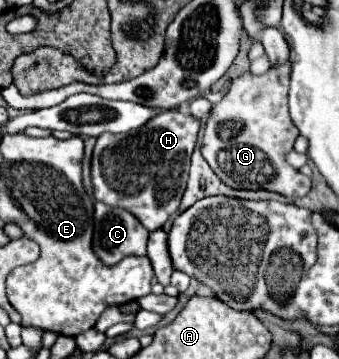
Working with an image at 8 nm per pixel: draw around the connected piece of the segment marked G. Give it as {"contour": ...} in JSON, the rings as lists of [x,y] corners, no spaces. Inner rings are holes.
{"contour":[[[285,61],[279,67],[267,69],[263,75],[253,75],[251,71],[243,73],[237,77],[229,89],[229,93],[219,101],[213,109],[211,115],[205,123],[205,135],[203,135],[203,145],[201,153],[209,167],[215,171],[215,175],[229,187],[233,189],[267,189],[275,191],[283,197],[305,197],[311,189],[311,177],[299,173],[293,169],[287,161],[285,155],[293,151],[293,143],[299,135],[299,129],[289,117],[287,111],[287,91],[289,91],[289,77],[291,77],[291,65]]]}

